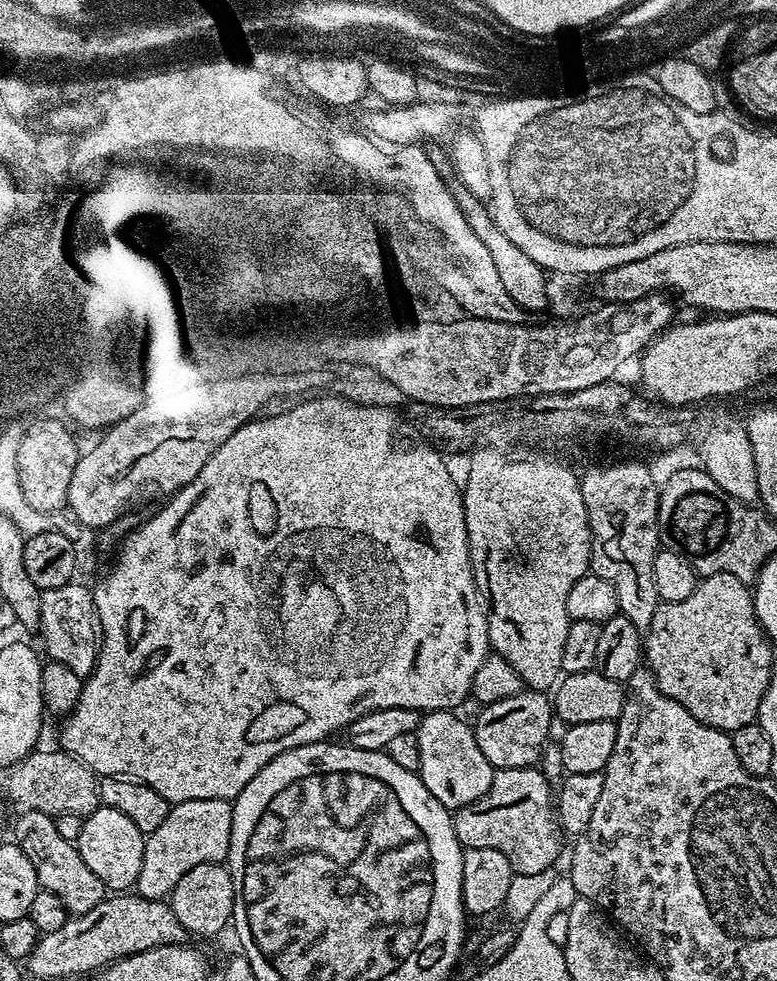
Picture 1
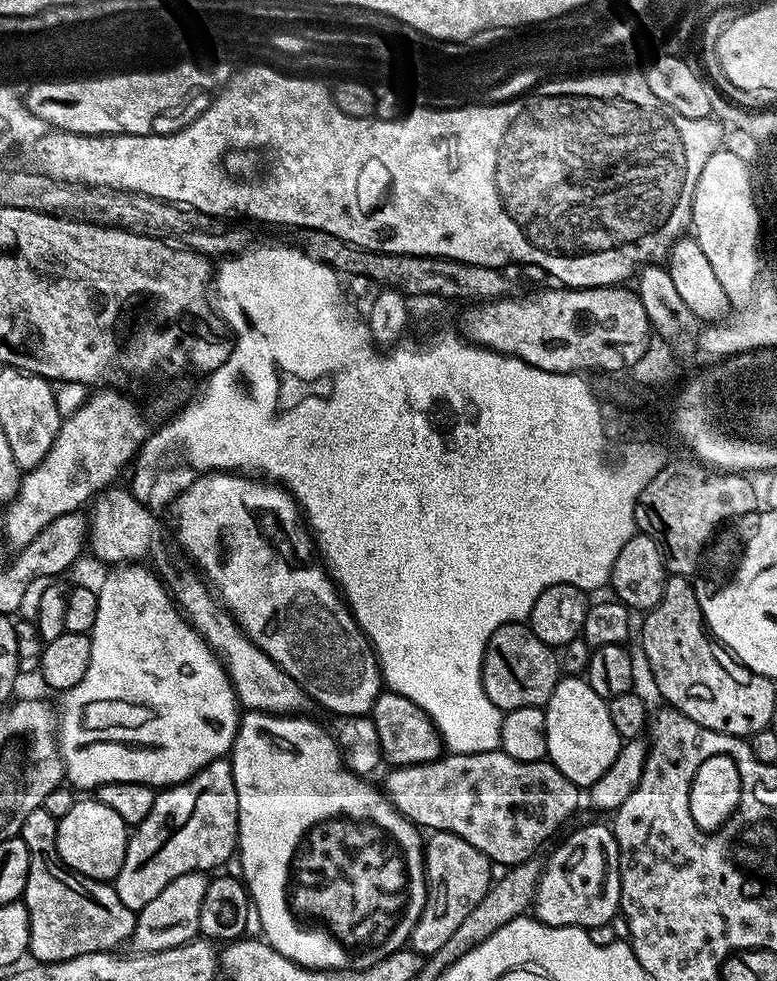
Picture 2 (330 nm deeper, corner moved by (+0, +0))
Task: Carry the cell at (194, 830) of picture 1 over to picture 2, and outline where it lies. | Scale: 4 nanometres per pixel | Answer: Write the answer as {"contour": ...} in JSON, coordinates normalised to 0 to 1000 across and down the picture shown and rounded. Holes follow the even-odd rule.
{"contour":[[[292,774],[273,775],[247,794],[202,806],[188,834],[169,845],[165,853],[160,878],[147,894],[152,915],[176,931],[188,919],[198,919],[224,895],[246,889],[268,891],[288,883],[306,864],[305,838],[304,802]]]}

